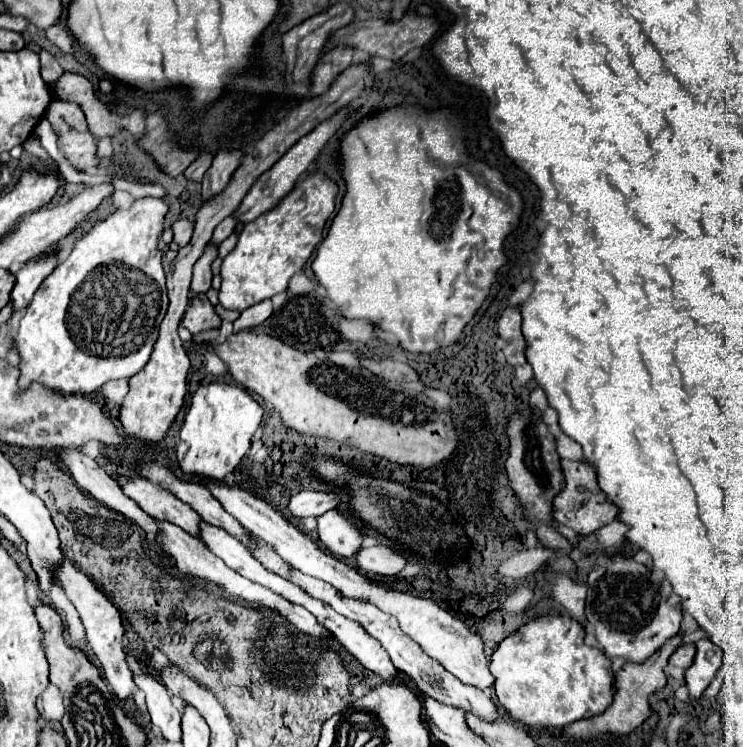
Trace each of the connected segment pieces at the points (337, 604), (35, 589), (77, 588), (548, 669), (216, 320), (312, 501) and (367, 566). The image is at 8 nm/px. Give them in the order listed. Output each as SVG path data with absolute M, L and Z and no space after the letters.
M250 533L250 541L254 543L252 553L254 553L254 557L264 565L264 569L268 569L268 571L272 571L272 573L276 573L276 575L280 575L280 577L292 581L294 585L300 585L300 589L304 589L310 597L316 597L316 599L328 603L336 613L340 613L340 615L344 615L344 617L348 617L348 619L360 623L368 635L372 635L374 639L378 639L378 641L382 643L382 647L388 651L388 655L390 655L390 659L392 659L392 663L396 665L396 669L398 669L398 671L404 671L406 675L410 675L410 677L414 679L416 687L418 687L424 695L428 695L428 697L432 697L432 699L436 699L436 701L440 701L440 703L444 703L444 705L456 705L458 709L462 709L462 711L466 711L466 713L474 713L476 717L486 719L486 721L496 721L496 719L498 719L498 707L496 707L496 703L492 701L492 697L488 697L484 691L480 691L480 689L476 689L476 687L464 685L460 679L456 679L452 673L448 673L438 661L432 661L432 657L428 657L428 655L420 649L420 645L416 645L416 641L412 641L412 639L400 629L396 617L392 617L392 615L380 611L380 609L378 609L376 605L372 605L370 601L346 597L346 595L342 595L340 591L336 591L332 585L328 585L328 583L324 583L324 581L320 581L320 579L316 579L316 577L308 577L308 575L300 573L298 569L294 569L292 565L288 565L280 555L276 555L276 551L272 549L272 545L268 545L264 539L260 539L260 537L256 537L256 535L252 535L252 533Z
M35 572L25 577L26 594L30 605L35 608L37 600L42 599L45 602L45 595L40 594L40 588L38 583L38 577Z
M64 559L64 565L60 565L58 577L60 577L60 581L56 573L56 581L52 581L50 590L46 593L47 600L49 600L49 602L46 603L53 606L57 612L61 614L61 617L64 617L64 611L66 611L66 613L74 613L74 611L80 613L80 619L82 619L82 623L84 623L84 627L86 627L88 645L90 645L94 657L98 659L100 667L104 669L104 677L106 677L108 685L112 687L114 695L116 695L120 701L134 699L138 687L134 685L132 671L130 671L130 667L128 667L128 663L126 663L126 653L124 653L124 625L122 625L122 619L120 619L118 609L104 597L102 591L96 589L96 585L94 585L84 573L76 571L68 559Z
M542 615L528 621L518 631L510 633L492 655L490 671L496 677L496 697L500 705L520 723L530 727L556 727L562 729L580 719L594 717L602 713L614 697L614 673L610 669L612 661L596 647L584 643L584 627L568 615Z
M192 295L188 309L182 317L182 325L192 335L198 335L206 329L220 327L220 317L216 315L216 311L214 311L214 307L212 307L212 303L208 301L206 295Z
M300 491L290 499L288 511L292 517L304 519L304 517L318 517L324 515L330 509L336 509L340 505L338 493L326 493L326 491Z
M384 545L360 549L356 555L356 561L362 573L372 573L372 575L382 575L382 577L400 573L408 563L406 557L402 557L392 547L384 547Z

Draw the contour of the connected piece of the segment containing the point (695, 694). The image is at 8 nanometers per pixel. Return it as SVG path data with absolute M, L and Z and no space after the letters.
M708 639L696 641L696 659L692 667L686 671L686 685L690 689L692 699L700 699L700 695L710 685L720 665L722 665L720 649Z

